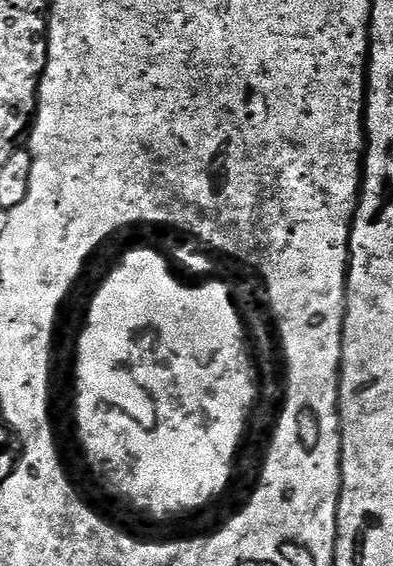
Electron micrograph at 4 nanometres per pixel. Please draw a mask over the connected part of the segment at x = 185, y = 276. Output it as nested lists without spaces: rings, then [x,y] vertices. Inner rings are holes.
[[[152,219],[148,225],[159,234],[154,245],[174,261],[176,283],[185,288],[194,283],[200,283],[202,287],[220,286],[229,294],[229,307],[240,319],[246,357],[252,357],[252,367],[260,367],[260,405],[282,405],[292,399],[292,359],[288,359],[288,343],[284,343],[280,318],[276,315],[276,307],[272,307],[268,275],[264,275],[256,263],[244,259],[244,255],[232,255],[232,251],[208,243],[208,239],[196,235],[192,227],[180,227],[180,223],[168,223],[168,219]]]

